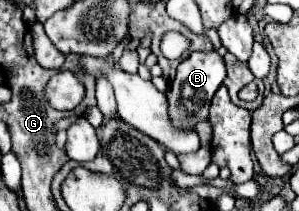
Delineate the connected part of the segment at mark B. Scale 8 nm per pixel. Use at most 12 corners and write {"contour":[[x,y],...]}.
{"contour":[[217,51],[181,61],[165,91],[171,123],[195,129],[225,79]]}

